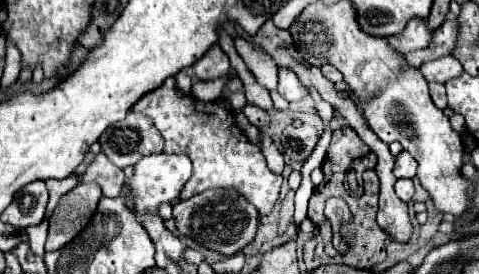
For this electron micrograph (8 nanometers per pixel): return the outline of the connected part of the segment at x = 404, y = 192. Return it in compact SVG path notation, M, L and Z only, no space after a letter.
M398 179L396 185L394 185L394 191L396 191L396 195L402 201L410 201L412 195L414 195L414 183L412 183L412 179Z

